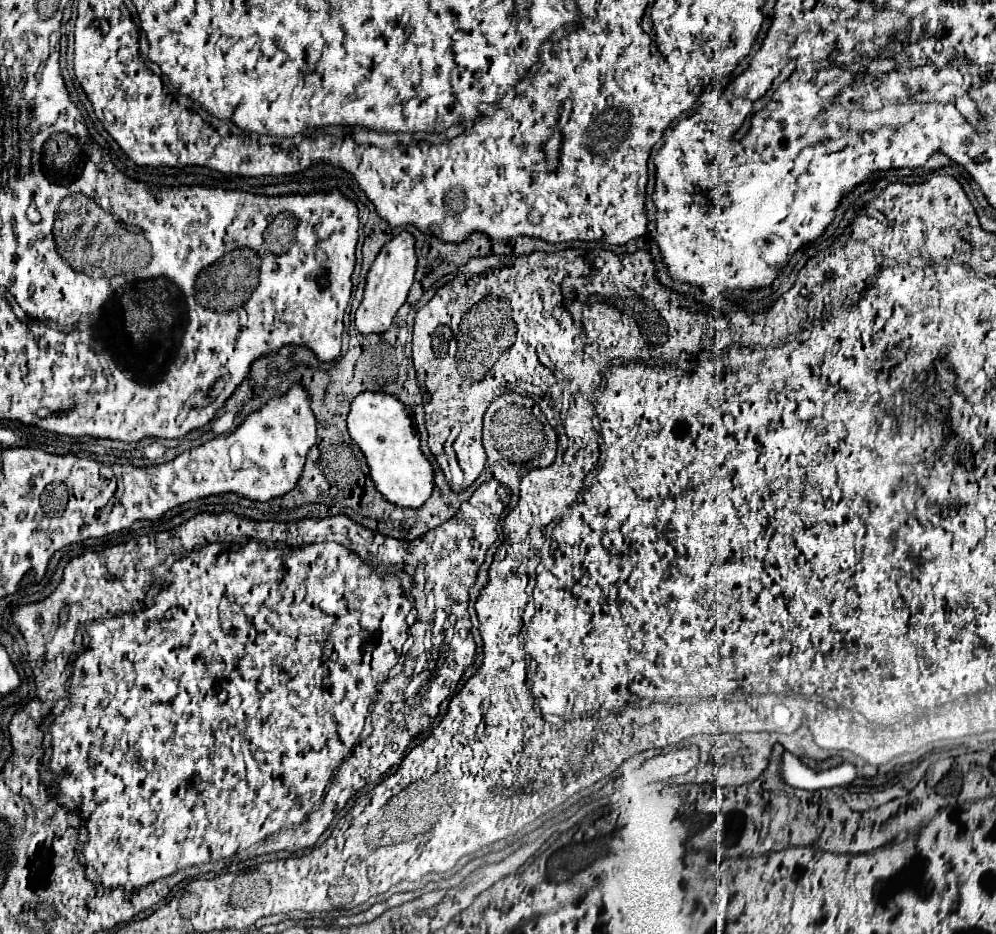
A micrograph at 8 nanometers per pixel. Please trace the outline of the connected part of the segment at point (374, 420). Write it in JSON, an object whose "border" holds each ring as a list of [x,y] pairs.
{"border":[[[360,393],[348,413],[348,433],[352,441],[362,449],[370,477],[376,489],[394,505],[418,509],[432,493],[434,471],[424,453],[420,451],[418,433],[412,429],[412,421],[406,413],[406,407],[388,393]]]}

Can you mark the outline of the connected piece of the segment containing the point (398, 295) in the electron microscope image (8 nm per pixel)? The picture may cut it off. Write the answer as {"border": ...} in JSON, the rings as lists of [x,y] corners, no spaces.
{"border":[[[402,231],[396,235],[390,243],[386,243],[376,261],[372,263],[368,275],[366,275],[366,287],[364,287],[364,299],[356,311],[356,327],[360,333],[382,333],[392,325],[392,319],[396,311],[404,305],[408,291],[414,283],[416,273],[416,253],[414,253],[414,237],[408,231]]]}

